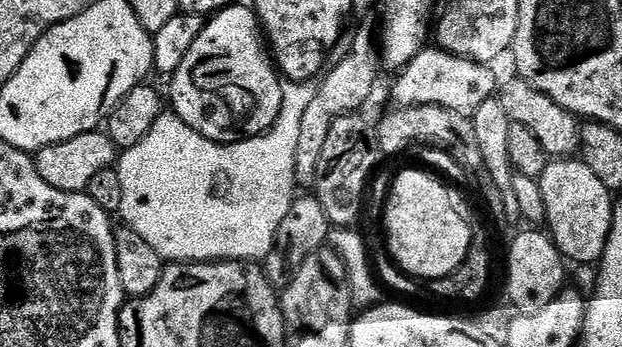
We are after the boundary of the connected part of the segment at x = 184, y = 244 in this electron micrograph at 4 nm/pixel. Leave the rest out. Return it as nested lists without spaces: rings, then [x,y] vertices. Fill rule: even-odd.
[[[318,82],[283,83],[281,113],[266,135],[242,139],[239,143],[214,143],[201,137],[181,117],[165,113],[157,117],[153,129],[137,145],[118,156],[117,170],[121,179],[121,207],[118,214],[126,226],[145,237],[167,263],[213,263],[237,259],[263,261],[276,250],[275,238],[281,221],[297,198],[295,191],[295,158],[301,117],[319,88]]]

